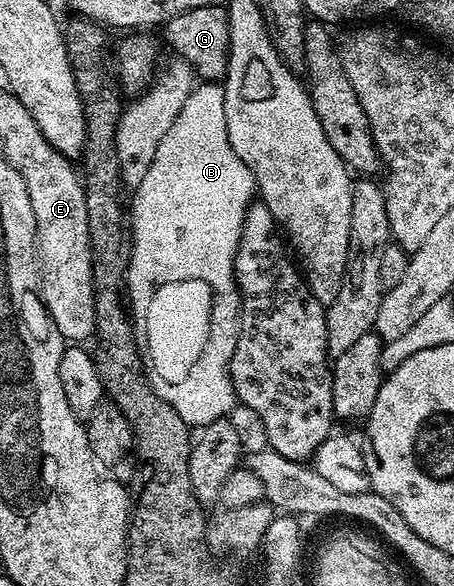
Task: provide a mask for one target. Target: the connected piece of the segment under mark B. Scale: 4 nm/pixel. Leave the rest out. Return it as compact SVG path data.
M201 82L193 89L193 93L183 102L183 110L179 110L179 118L171 122L171 130L159 142L159 150L155 150L155 158L147 169L147 175L143 182L132 193L131 200L131 235L133 238L133 257L129 260L129 269L125 275L125 286L127 289L127 308L131 313L133 332L137 336L137 349L141 352L141 358L145 362L145 373L154 390L183 418L190 429L200 430L205 425L223 420L228 417L230 410L237 404L237 395L233 389L233 383L229 377L229 363L231 354L235 350L237 341L237 325L241 319L241 293L237 291L237 283L233 277L233 259L239 246L241 227L245 221L245 215L250 204L255 200L255 185L251 170L239 162L239 154L231 150L231 142L227 142L227 114L223 114L224 87L217 82Z

